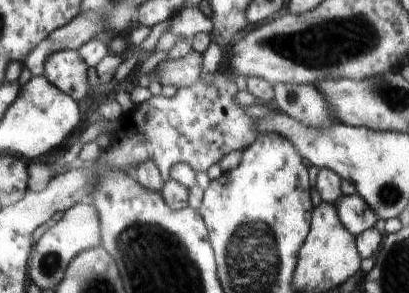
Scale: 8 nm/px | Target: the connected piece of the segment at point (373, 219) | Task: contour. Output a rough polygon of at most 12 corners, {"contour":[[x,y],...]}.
{"contour":[[359,193],[337,203],[343,225],[355,237],[379,221]]}

